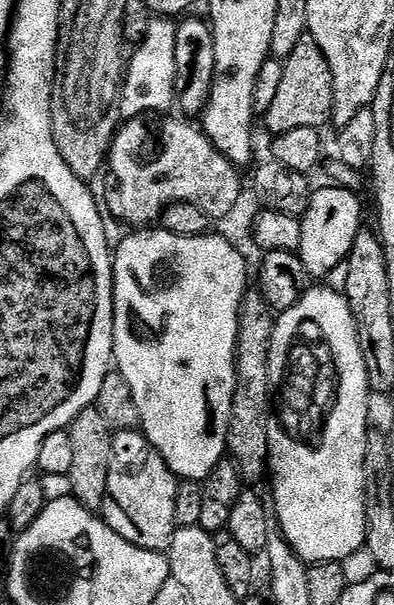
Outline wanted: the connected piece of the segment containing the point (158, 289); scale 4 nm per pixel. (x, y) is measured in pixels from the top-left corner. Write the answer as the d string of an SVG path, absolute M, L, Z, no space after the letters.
M145 227L130 232L122 239L122 245L113 253L113 356L115 369L127 379L131 395L135 395L135 407L139 407L141 416L139 425L155 453L166 461L176 478L204 483L211 471L222 461L227 453L227 435L231 419L231 403L237 386L237 336L239 335L239 315L241 304L251 278L243 255L218 235L203 237L184 237L160 227Z

